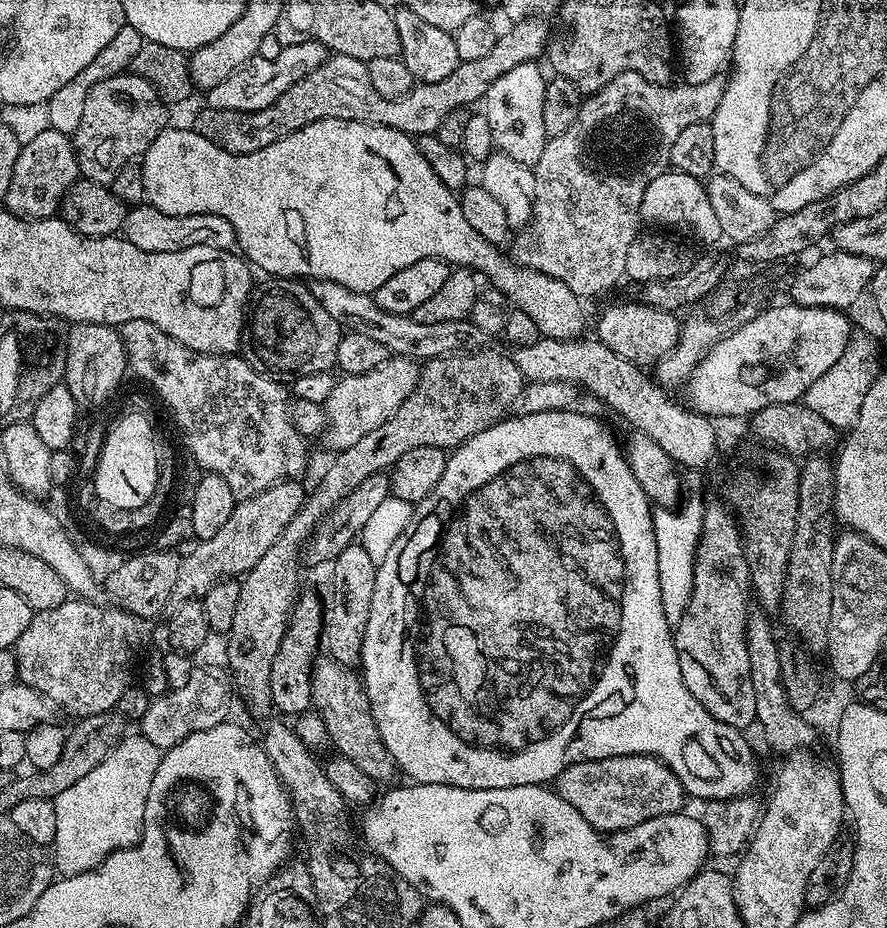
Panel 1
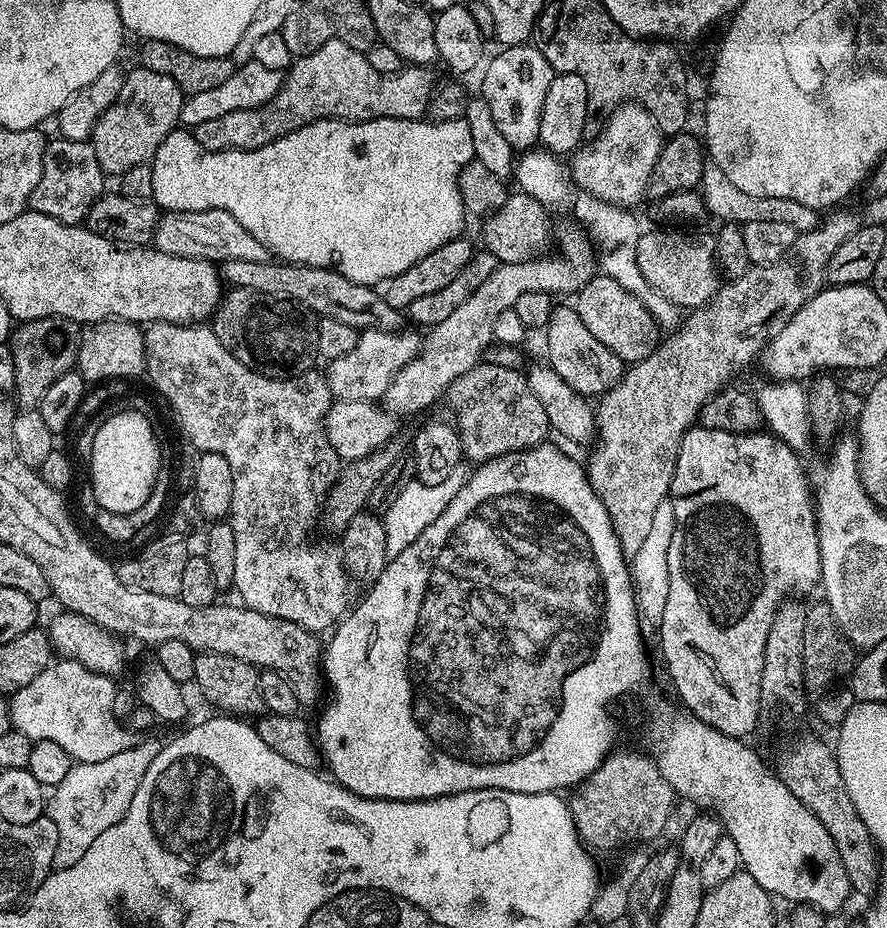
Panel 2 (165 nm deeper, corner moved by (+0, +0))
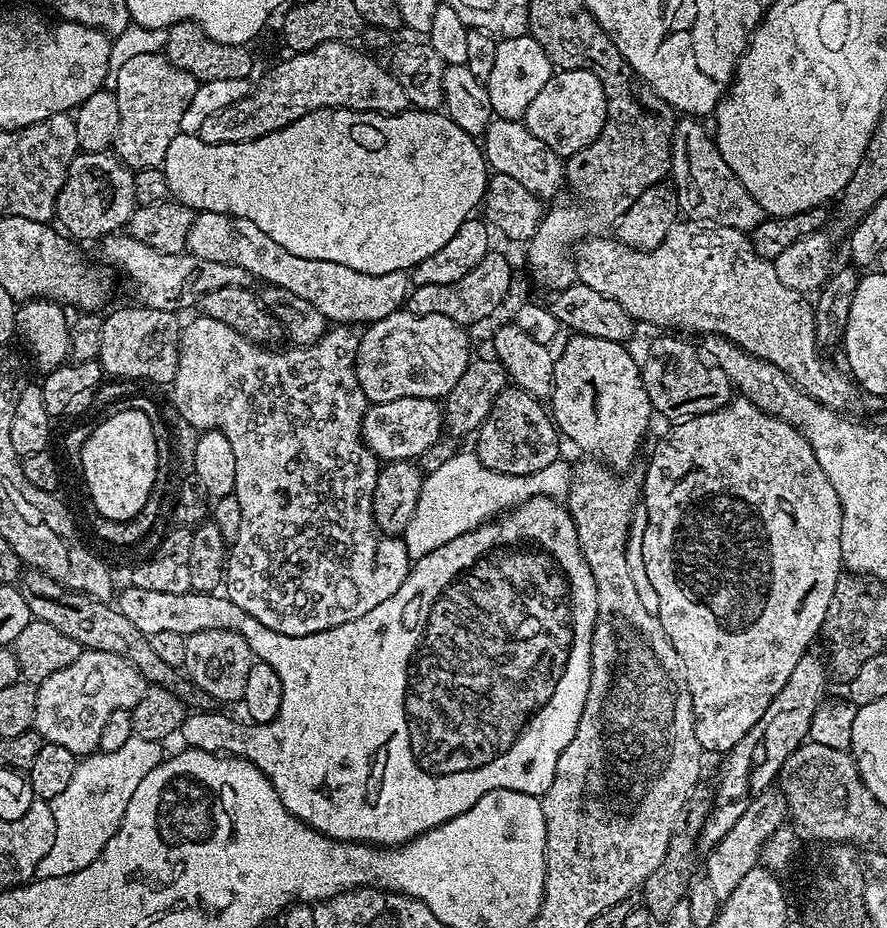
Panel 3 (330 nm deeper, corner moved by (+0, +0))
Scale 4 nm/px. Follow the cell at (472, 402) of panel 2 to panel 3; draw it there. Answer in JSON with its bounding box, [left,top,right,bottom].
[474,386,562,476]

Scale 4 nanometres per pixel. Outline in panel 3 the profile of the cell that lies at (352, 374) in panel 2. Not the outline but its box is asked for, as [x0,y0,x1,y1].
[356,310,474,405]

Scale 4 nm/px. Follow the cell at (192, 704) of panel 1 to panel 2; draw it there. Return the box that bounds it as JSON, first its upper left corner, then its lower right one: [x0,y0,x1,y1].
[8,659,138,764]

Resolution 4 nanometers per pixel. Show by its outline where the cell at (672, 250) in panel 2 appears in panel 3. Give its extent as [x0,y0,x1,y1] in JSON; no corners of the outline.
[574,222,858,410]

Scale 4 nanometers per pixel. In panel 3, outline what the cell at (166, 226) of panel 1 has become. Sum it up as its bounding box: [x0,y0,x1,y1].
[187,212,410,326]

